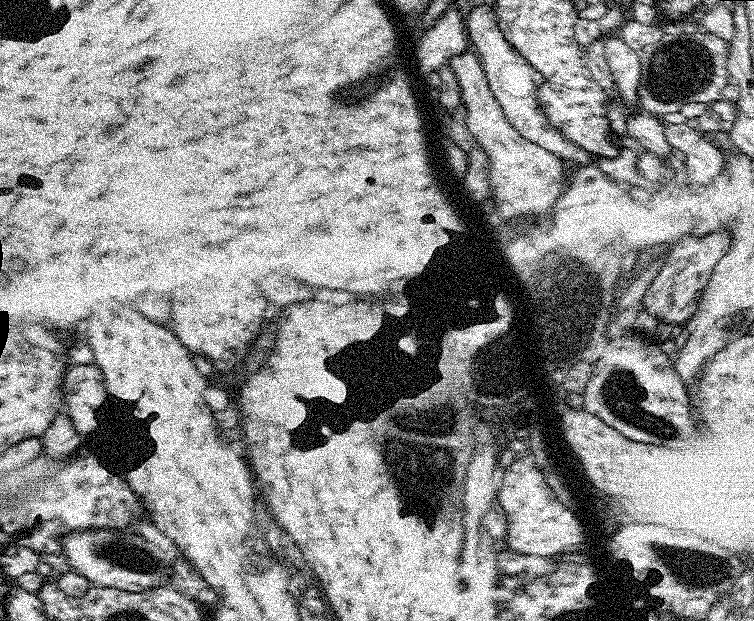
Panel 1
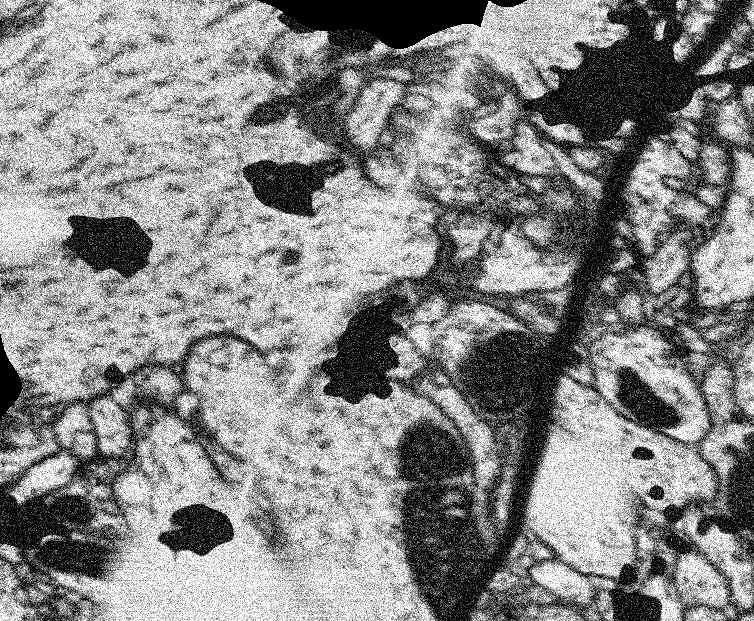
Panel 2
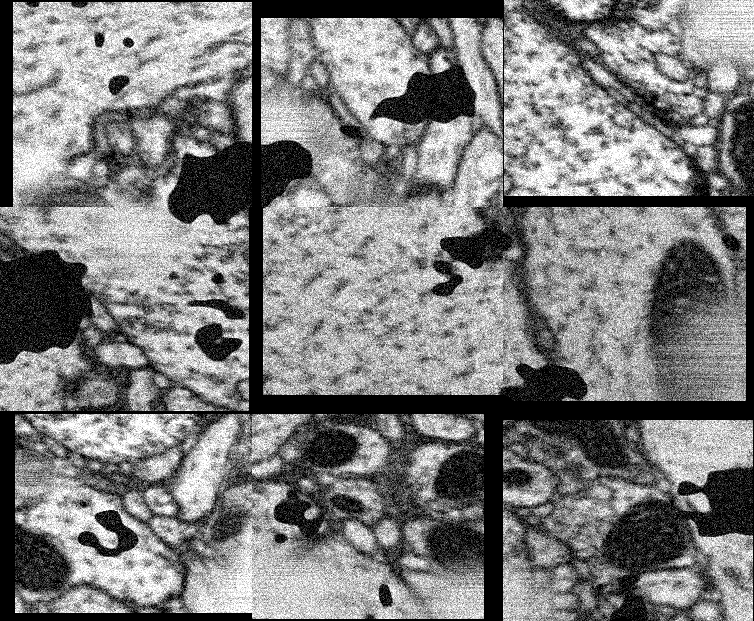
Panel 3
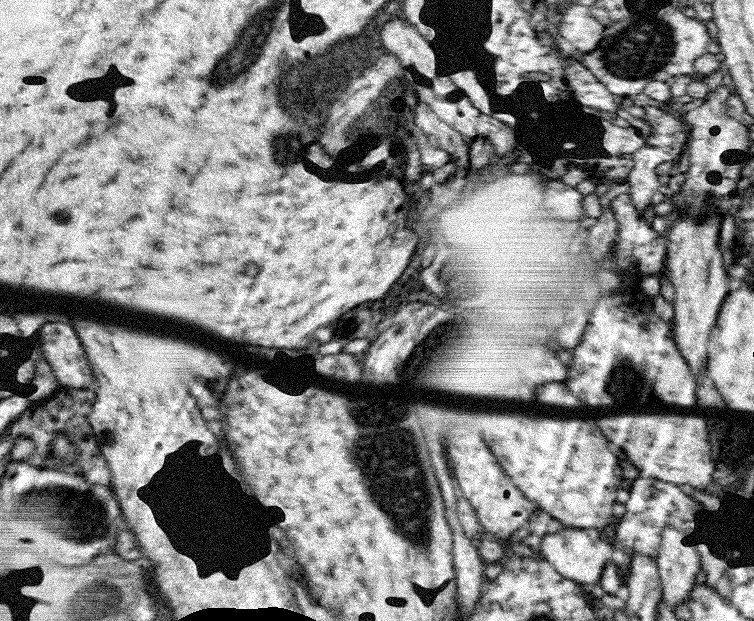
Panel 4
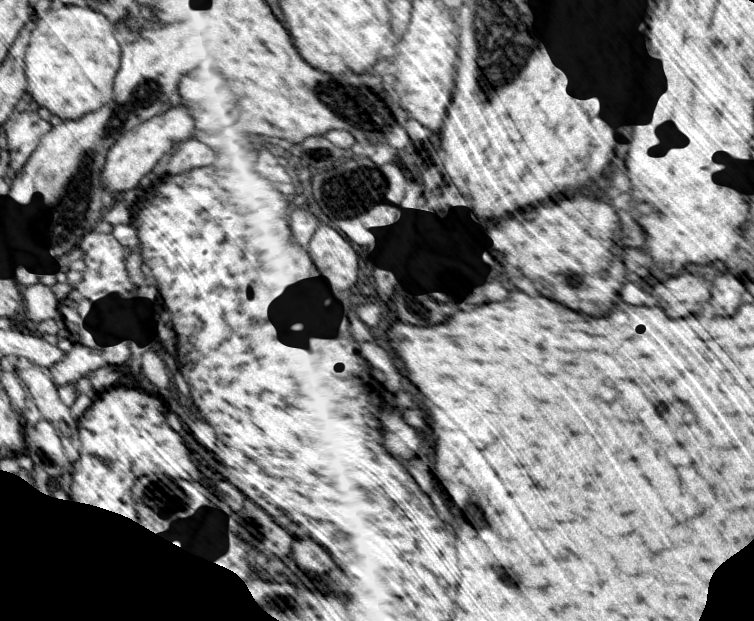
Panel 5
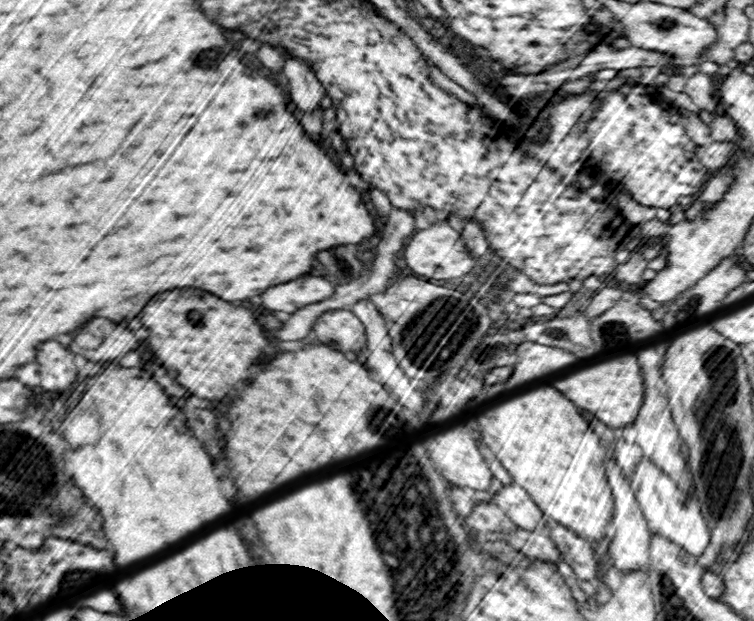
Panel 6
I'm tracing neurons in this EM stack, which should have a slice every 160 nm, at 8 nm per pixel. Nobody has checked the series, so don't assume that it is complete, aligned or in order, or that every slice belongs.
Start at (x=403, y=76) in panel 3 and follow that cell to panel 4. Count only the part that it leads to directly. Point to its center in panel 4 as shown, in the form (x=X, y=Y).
(x=545, y=438)

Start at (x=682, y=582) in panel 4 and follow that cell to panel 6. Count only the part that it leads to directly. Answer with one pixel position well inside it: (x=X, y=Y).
(x=663, y=504)

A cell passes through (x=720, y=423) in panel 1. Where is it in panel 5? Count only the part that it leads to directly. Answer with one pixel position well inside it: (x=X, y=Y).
(x=71, y=57)

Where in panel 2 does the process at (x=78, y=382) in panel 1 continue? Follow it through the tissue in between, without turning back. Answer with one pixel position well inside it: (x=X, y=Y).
(x=110, y=422)

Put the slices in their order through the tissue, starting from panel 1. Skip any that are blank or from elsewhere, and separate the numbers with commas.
1, 4, 2, 6, 5, 3

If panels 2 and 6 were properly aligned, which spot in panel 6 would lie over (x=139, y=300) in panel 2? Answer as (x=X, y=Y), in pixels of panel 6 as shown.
(x=82, y=249)

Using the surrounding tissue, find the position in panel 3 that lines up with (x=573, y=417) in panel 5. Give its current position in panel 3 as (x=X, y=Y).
(x=462, y=360)

